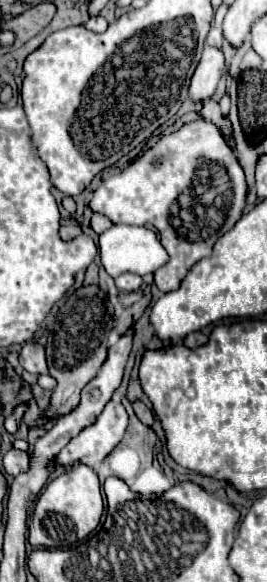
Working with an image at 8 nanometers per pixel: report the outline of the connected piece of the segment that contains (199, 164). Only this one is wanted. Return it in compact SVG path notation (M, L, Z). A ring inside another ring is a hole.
M197 119L171 133L171 137L161 137L155 147L119 175L103 179L103 183L93 191L89 209L105 215L113 223L153 225L159 231L169 261L155 271L155 285L159 291L167 293L179 287L191 265L211 255L219 235L225 235L241 217L245 197L245 173L241 171L231 147L227 147L215 125ZM189 183L193 183L193 187L181 195Z

